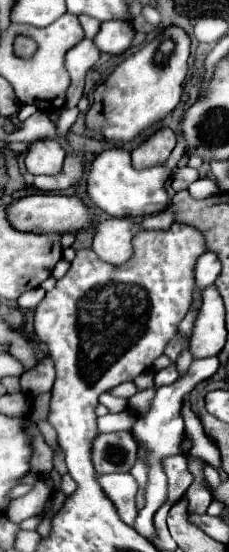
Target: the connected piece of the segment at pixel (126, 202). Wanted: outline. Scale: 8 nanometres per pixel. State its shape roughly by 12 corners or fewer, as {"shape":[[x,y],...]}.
{"shape":[[177,145],[166,166],[136,170],[130,152],[100,152],[86,192],[110,216],[162,212],[164,190],[185,151]]}

